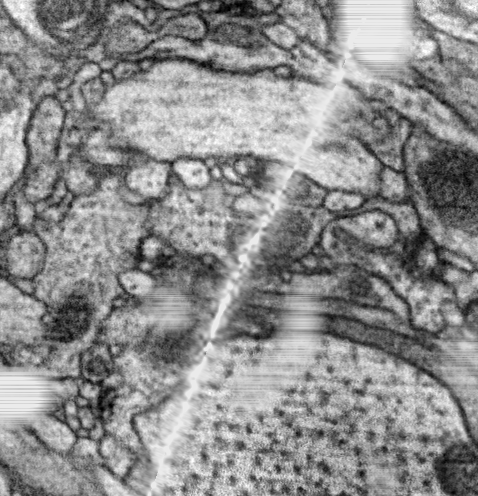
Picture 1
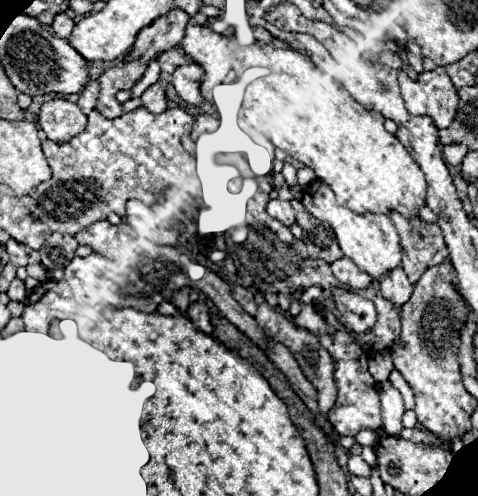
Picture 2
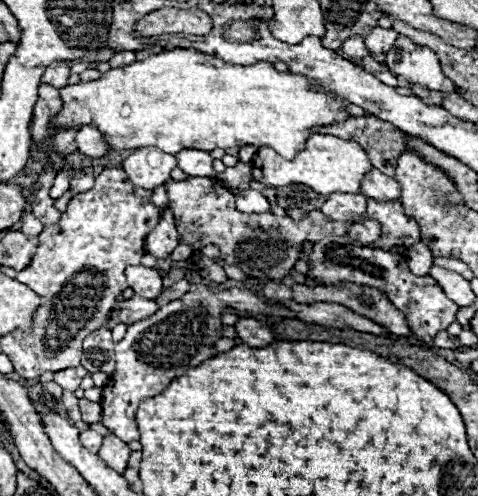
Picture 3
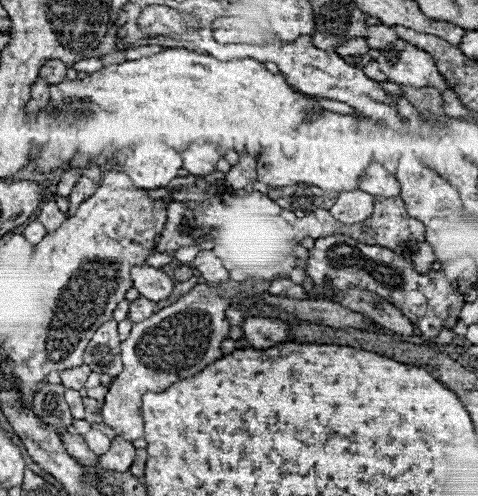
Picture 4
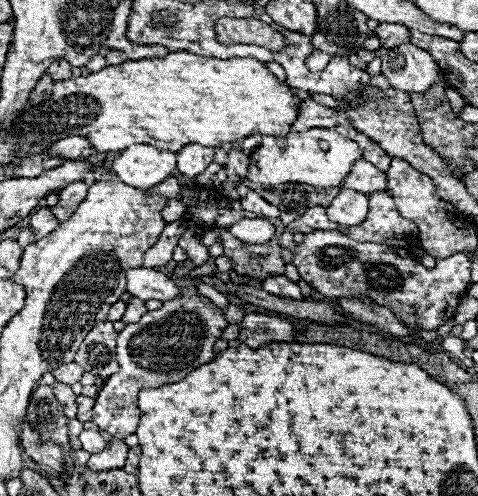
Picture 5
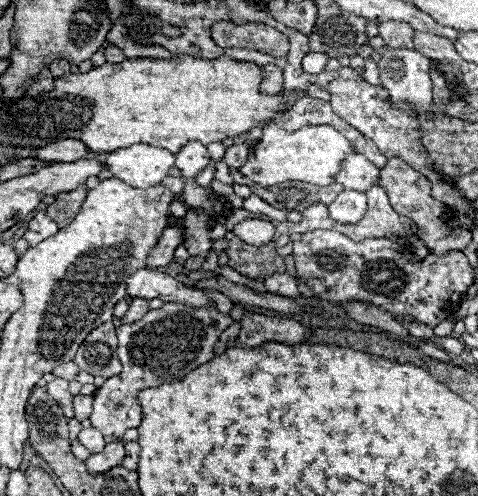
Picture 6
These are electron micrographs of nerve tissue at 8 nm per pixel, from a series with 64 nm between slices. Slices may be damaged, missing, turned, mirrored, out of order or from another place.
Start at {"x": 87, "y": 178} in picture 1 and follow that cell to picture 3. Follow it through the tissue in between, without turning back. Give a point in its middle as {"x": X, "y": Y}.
{"x": 80, "y": 183}

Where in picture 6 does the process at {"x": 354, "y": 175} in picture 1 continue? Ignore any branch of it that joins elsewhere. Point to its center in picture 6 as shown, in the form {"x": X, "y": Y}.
{"x": 315, "y": 155}

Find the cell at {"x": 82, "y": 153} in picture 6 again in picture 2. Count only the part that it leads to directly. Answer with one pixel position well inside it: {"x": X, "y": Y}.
{"x": 187, "y": 81}

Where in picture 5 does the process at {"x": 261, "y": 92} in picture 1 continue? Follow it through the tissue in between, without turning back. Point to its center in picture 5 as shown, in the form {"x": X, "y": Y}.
{"x": 186, "y": 98}

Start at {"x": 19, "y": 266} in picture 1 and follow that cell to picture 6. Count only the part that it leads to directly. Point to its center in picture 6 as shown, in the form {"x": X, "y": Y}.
{"x": 7, "y": 258}

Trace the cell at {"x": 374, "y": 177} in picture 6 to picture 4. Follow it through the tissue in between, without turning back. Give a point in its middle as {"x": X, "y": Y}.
{"x": 380, "y": 183}

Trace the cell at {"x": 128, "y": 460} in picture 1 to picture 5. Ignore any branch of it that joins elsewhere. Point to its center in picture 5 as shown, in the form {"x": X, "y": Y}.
{"x": 113, "y": 458}

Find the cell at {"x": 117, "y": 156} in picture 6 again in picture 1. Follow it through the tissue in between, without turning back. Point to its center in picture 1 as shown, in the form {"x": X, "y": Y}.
{"x": 150, "y": 180}

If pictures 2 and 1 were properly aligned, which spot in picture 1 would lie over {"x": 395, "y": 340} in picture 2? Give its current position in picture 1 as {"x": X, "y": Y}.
{"x": 421, "y": 225}

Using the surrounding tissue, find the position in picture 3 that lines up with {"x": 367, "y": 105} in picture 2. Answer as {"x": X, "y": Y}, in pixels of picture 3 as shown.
{"x": 253, "y": 63}

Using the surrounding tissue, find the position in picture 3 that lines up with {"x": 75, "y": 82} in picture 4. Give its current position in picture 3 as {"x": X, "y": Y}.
{"x": 81, "y": 82}

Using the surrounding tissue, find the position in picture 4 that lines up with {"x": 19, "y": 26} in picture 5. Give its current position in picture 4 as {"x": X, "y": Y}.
{"x": 13, "y": 26}

